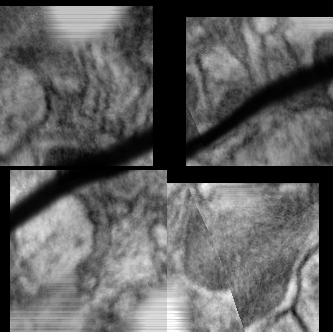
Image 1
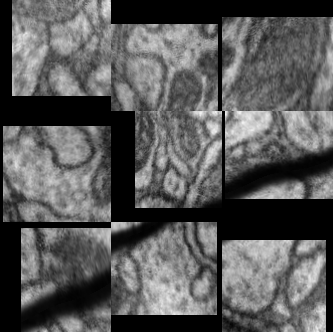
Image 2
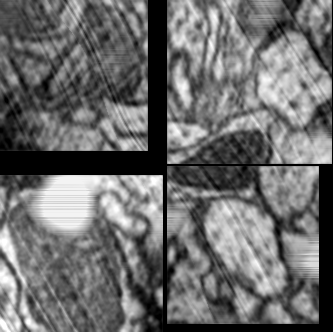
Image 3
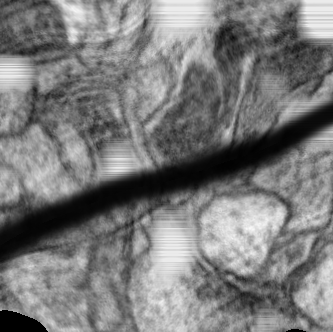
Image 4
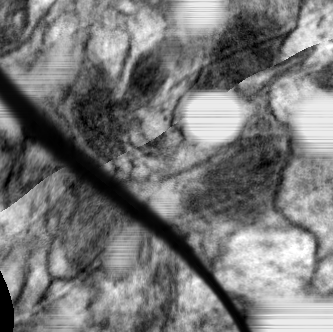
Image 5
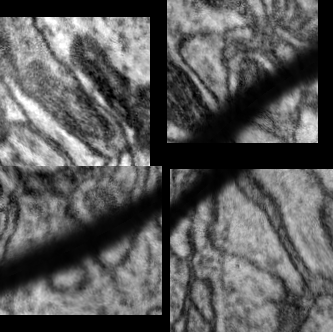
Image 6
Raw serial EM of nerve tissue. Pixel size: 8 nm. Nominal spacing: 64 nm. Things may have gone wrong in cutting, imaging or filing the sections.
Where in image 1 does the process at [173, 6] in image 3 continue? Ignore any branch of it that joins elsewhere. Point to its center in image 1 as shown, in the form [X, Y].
[125, 56]

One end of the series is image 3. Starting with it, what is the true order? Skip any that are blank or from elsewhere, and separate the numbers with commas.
3, 1, 5, 2, 4, 6

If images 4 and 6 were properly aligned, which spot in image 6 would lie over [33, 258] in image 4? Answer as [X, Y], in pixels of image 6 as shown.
[270, 283]

